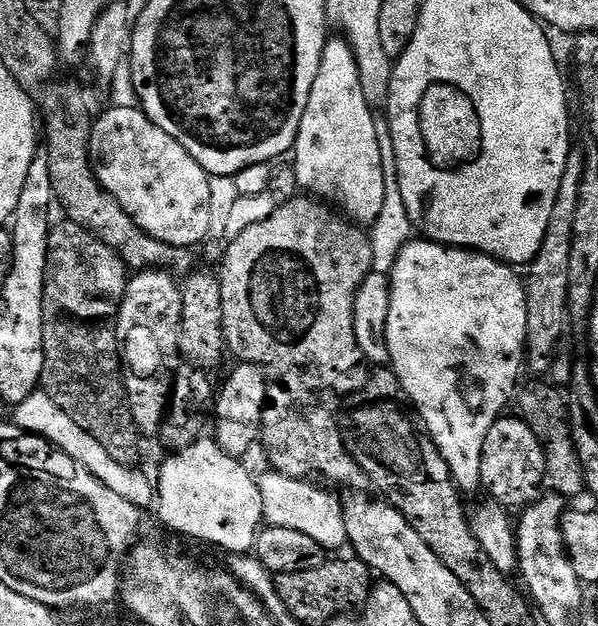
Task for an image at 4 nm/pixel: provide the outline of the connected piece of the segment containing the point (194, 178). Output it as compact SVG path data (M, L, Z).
M109 106L102 116L100 113L93 126L92 153L102 186L151 238L190 250L208 238L215 200L209 173L140 107Z

